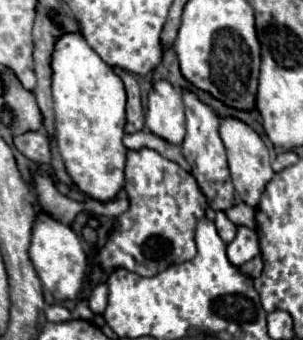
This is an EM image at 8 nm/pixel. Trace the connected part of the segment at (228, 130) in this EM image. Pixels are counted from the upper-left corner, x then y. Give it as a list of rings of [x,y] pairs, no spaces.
[[[224,119],[220,125],[220,137],[228,151],[228,165],[230,165],[232,183],[234,183],[236,193],[240,195],[240,199],[246,205],[256,207],[266,183],[274,177],[274,171],[270,167],[270,155],[268,155],[264,141],[260,139],[258,133],[254,133],[246,123],[242,123],[238,119]]]

